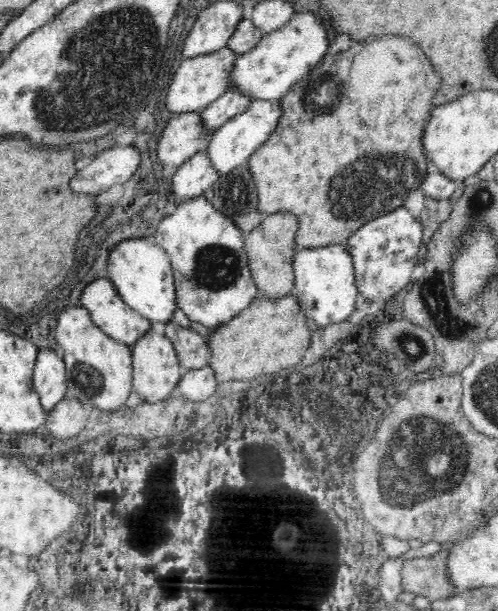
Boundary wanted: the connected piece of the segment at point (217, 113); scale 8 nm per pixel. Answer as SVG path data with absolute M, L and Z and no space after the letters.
M231 84L223 95L220 95L204 109L202 122L206 127L218 130L226 121L243 113L253 100L255 99L250 93L244 93Z

